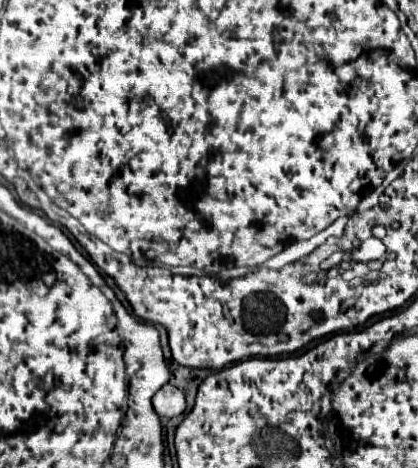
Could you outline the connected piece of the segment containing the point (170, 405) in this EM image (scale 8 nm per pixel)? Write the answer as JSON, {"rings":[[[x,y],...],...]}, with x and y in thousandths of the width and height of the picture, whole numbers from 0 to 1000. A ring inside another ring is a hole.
{"rings":[[[390,823],[380,840],[366,848],[366,870],[380,891],[419,891],[443,878],[443,844],[433,831],[414,823]]]}

